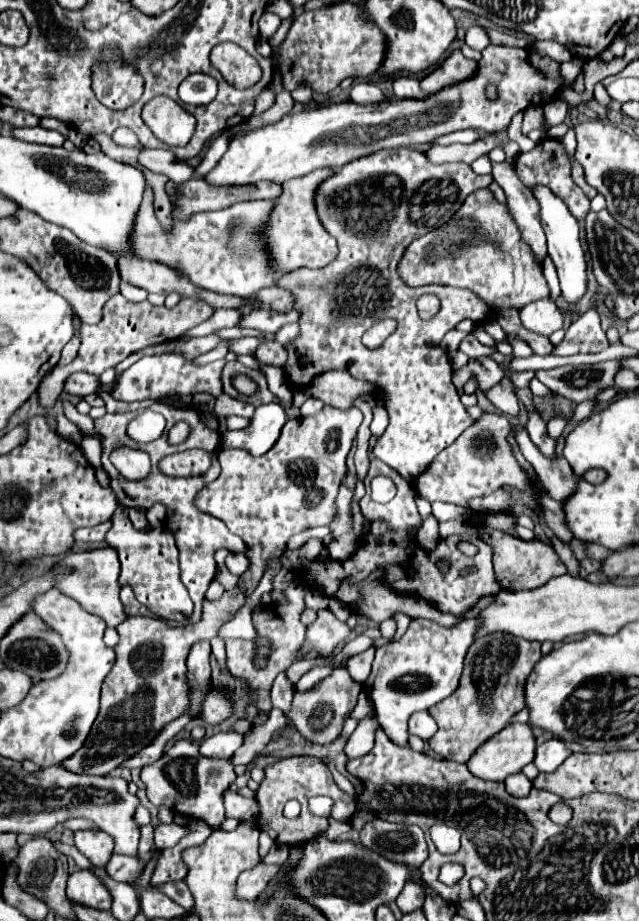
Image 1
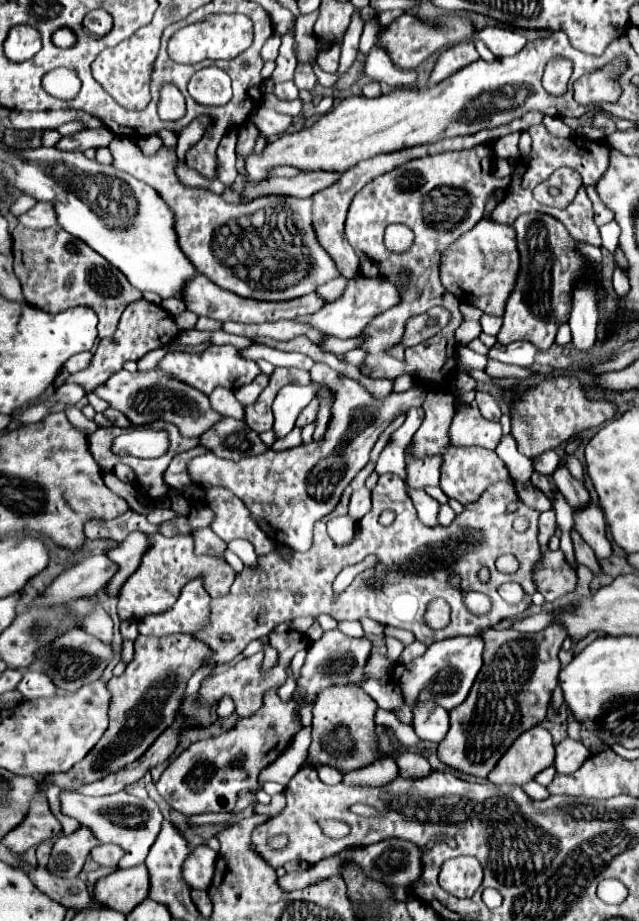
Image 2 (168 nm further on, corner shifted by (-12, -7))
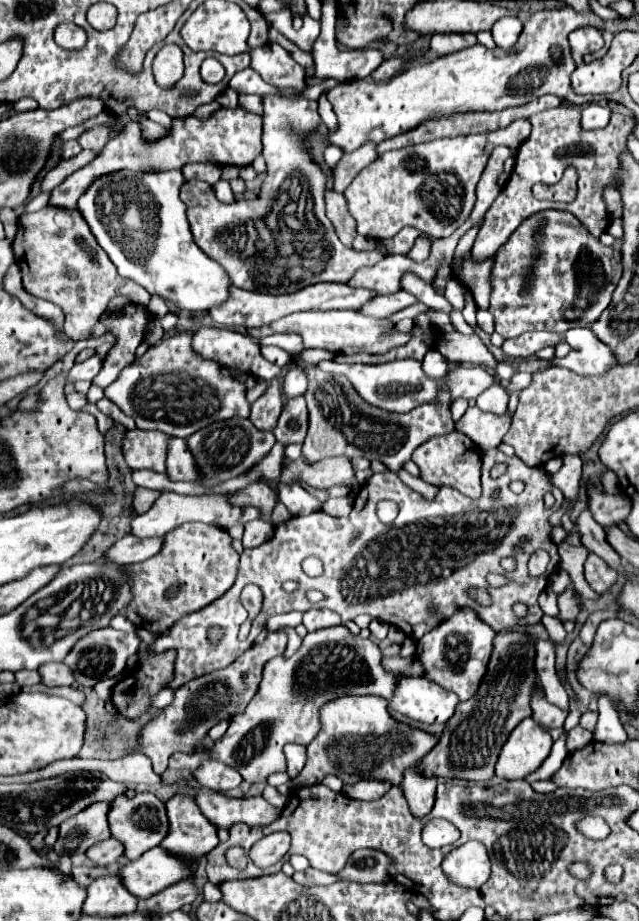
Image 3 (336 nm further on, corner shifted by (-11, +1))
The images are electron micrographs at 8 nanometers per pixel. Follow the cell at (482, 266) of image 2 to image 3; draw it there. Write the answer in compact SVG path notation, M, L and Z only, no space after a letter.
M471 255L463 259L463 271L459 273L459 279L463 279L463 285L473 293L477 309L489 307L489 295L491 285L487 283L491 275L491 263L471 263Z

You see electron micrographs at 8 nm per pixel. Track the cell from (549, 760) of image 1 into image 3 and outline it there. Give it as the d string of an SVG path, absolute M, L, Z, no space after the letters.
M577 725L575 729L571 729L571 731L569 731L567 747L569 747L569 751L575 751L575 749L585 747L585 745L587 745L587 743L591 743L591 741L593 741L593 733L591 733L591 731L587 731L587 729L583 729L581 725Z

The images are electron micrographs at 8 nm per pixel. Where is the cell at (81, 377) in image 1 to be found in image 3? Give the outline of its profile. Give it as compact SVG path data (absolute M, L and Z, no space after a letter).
M181 331L171 337L161 339L157 345L149 347L135 363L127 365L121 371L119 379L105 389L105 397L111 399L123 413L133 417L133 421L139 429L157 429L167 435L183 437L183 439L187 439L187 435L193 435L195 431L199 431L215 421L225 421L231 417L247 419L251 405L245 397L245 385L241 381L237 381L235 377L223 377L221 365L215 361L209 361L209 359L201 357L197 351L193 351L191 341L193 341L191 331Z

